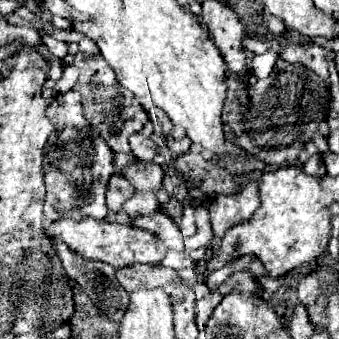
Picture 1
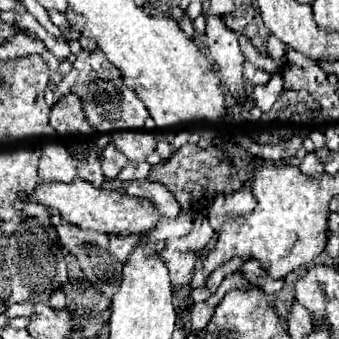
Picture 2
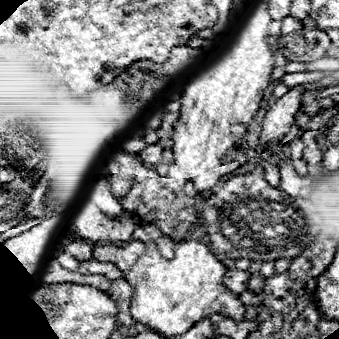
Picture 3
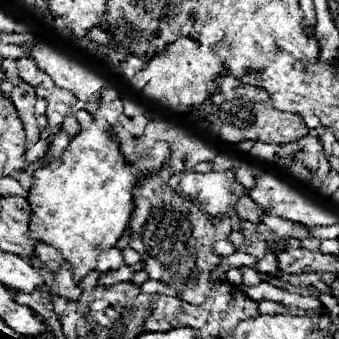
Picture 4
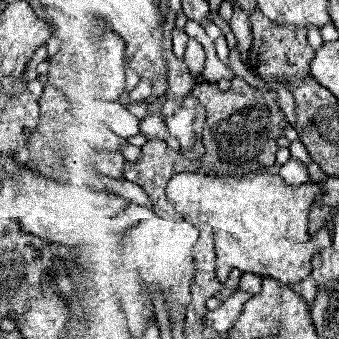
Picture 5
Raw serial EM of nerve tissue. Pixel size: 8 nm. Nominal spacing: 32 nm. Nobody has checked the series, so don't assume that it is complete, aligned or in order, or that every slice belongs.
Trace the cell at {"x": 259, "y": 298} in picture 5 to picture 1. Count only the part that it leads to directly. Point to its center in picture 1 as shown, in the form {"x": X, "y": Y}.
{"x": 244, "y": 333}

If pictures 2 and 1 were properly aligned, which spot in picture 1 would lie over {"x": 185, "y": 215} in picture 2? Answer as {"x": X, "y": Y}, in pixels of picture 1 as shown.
{"x": 186, "y": 218}

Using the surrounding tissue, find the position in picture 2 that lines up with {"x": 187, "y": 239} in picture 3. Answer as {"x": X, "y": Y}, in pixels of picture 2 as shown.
{"x": 247, "y": 178}

